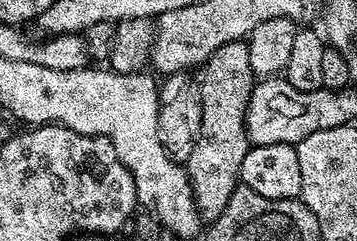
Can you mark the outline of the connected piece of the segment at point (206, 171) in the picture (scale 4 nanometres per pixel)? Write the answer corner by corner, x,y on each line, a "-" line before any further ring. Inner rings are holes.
241,40
223,44
223,48
215,51
205,63
203,73
205,79
201,78
199,82
202,94
201,133
187,163
187,173
197,211
202,219
216,220
239,189
241,169
251,149
247,119
255,75
249,67
248,45

